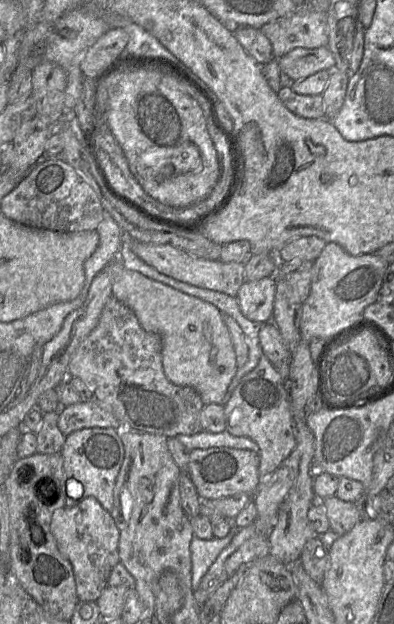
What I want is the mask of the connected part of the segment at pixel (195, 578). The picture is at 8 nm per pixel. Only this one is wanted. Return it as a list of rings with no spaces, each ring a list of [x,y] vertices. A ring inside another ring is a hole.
[[[232,526],[231,531],[223,538],[213,537],[209,540],[203,540],[193,536],[190,543],[191,555],[191,585],[195,591],[208,571],[209,567],[215,561],[219,553],[231,542],[236,531],[240,528]]]

